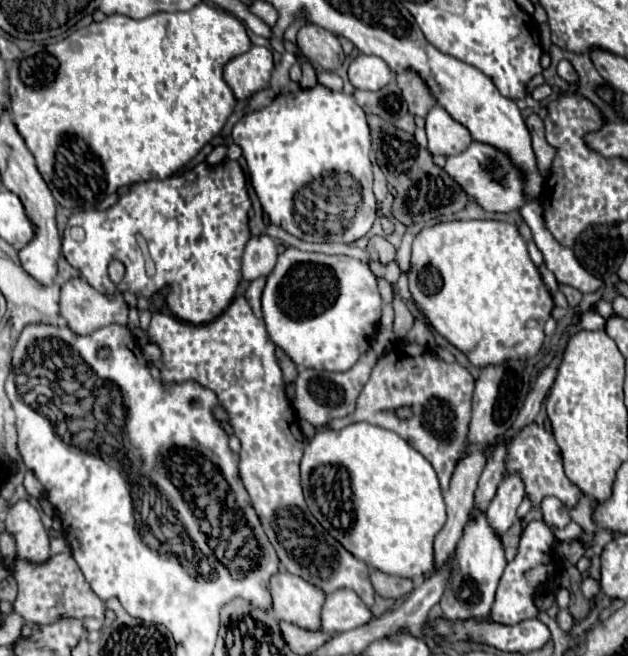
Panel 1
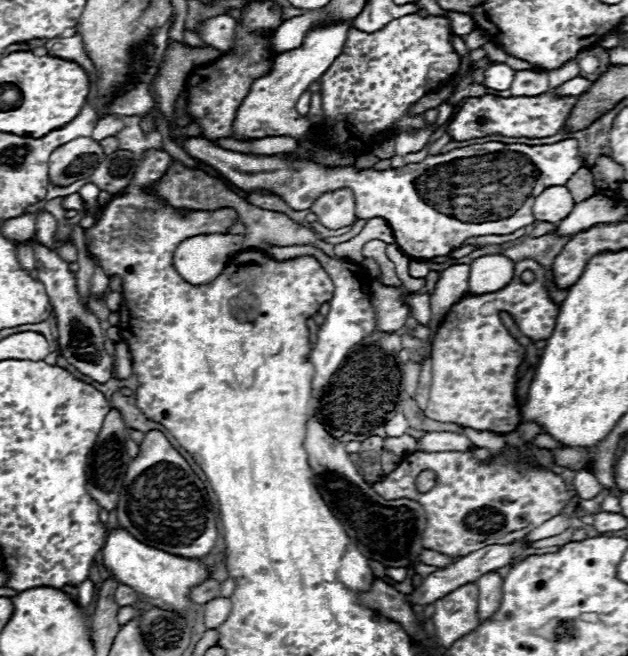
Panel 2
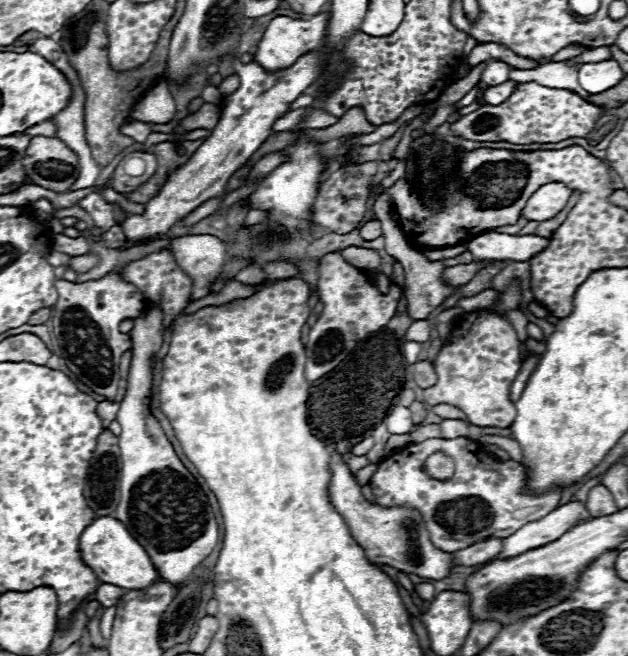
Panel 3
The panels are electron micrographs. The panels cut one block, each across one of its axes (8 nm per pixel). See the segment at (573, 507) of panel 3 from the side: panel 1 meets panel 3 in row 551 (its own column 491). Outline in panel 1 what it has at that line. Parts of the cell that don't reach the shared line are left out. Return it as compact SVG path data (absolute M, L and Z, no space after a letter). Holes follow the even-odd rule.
M510 476L500 482L498 492L486 510L486 520L500 538L504 538L504 534L512 528L516 520L516 510L522 500L524 500L524 486L520 478Z

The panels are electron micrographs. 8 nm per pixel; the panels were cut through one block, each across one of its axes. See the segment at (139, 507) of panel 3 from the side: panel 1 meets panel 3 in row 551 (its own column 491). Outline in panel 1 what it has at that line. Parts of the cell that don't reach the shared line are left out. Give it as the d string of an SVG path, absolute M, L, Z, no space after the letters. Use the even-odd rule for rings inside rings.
M472 142L462 154L450 156L444 170L462 186L462 190L486 212L514 212L520 210L526 202L526 178L522 170L510 160L510 156L490 144Z

